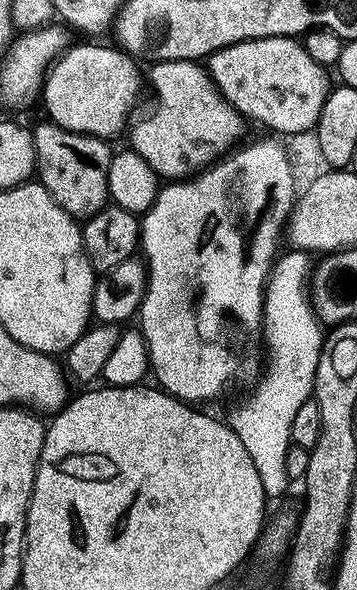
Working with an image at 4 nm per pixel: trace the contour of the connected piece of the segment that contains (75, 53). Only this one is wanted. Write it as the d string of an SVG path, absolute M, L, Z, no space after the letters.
M83 42L87 43L68 46L45 73L41 100L47 106L46 118L82 135L111 137L115 127L122 125L123 118L125 123L132 114L131 106L139 95L136 60L118 46L98 47L95 44L98 42Z

